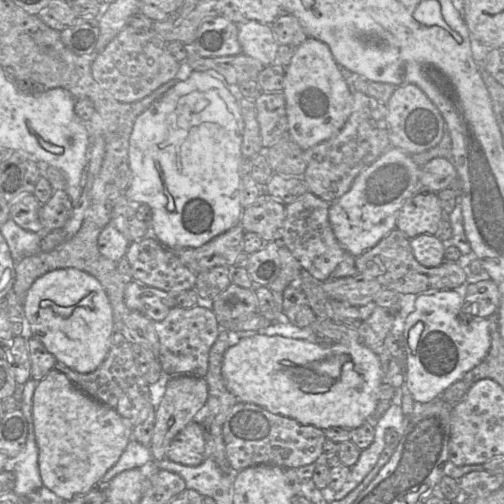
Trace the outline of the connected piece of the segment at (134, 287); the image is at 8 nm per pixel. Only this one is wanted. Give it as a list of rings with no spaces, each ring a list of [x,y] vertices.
[[[136,280],[127,283],[124,301],[131,311],[139,311],[154,321],[165,319],[177,305],[175,296]]]

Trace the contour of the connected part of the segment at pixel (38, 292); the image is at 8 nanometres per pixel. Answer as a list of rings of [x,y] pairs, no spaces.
[[[76,268],[49,271],[33,282],[23,306],[32,335],[68,368],[90,373],[106,358],[114,331],[113,311],[103,286],[91,274]]]

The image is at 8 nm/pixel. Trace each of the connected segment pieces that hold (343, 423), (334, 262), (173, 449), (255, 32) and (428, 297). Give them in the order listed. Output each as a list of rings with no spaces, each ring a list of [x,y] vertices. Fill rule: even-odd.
[[[260,333],[233,342],[224,352],[221,372],[227,389],[237,398],[238,402],[253,403],[273,414],[282,415],[294,419],[302,425],[311,425],[322,430],[329,427],[353,429],[361,426],[366,420],[373,420],[373,415],[379,401],[378,390],[384,378],[384,371],[379,358],[362,342],[357,342],[356,344],[322,344],[303,339],[289,338],[280,335],[269,336]]]
[[[310,191],[296,201],[286,204],[286,217],[281,242],[317,281],[327,280],[347,253],[337,240],[329,221],[330,204]]]
[[[189,422],[171,441],[167,458],[173,462],[197,466],[207,457],[206,442],[200,423]]]
[[[250,21],[238,25],[238,40],[243,54],[259,60],[264,66],[274,63],[280,43],[271,25]]]
[[[467,283],[457,289],[417,295],[415,309],[405,320],[402,341],[407,354],[406,385],[416,402],[429,403],[440,398],[447,388],[478,366],[489,352],[489,320],[477,316],[464,324],[459,319],[466,286]],[[419,321],[424,323],[424,329],[416,351],[411,351],[407,337],[410,329]]]

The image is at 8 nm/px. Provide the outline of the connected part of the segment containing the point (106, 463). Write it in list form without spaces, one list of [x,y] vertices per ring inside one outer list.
[[[56,369],[38,381],[32,399],[32,413],[42,483],[64,501],[95,488],[133,439],[133,425],[128,419],[87,395]]]

